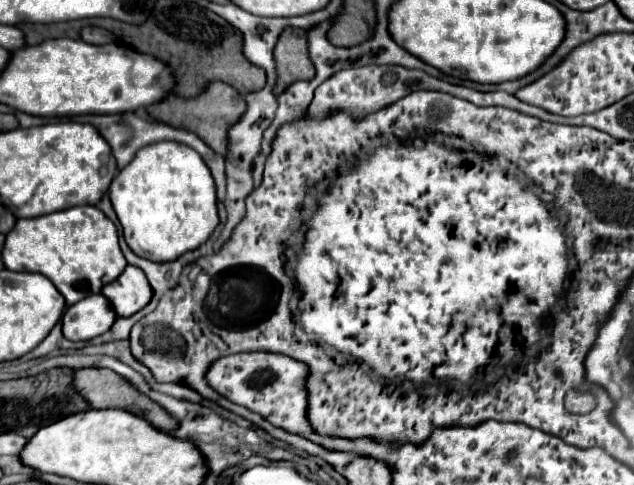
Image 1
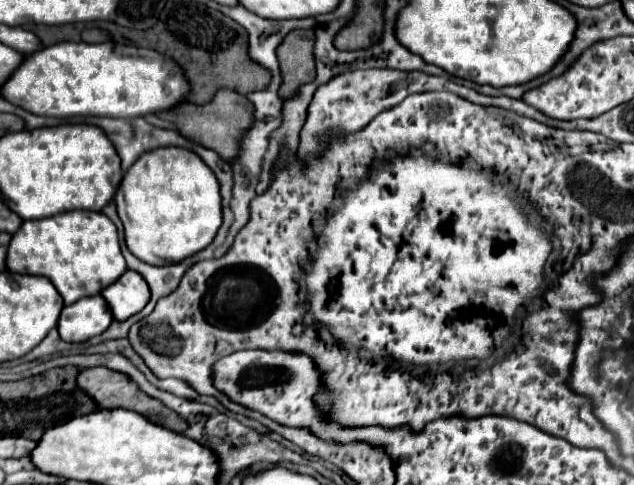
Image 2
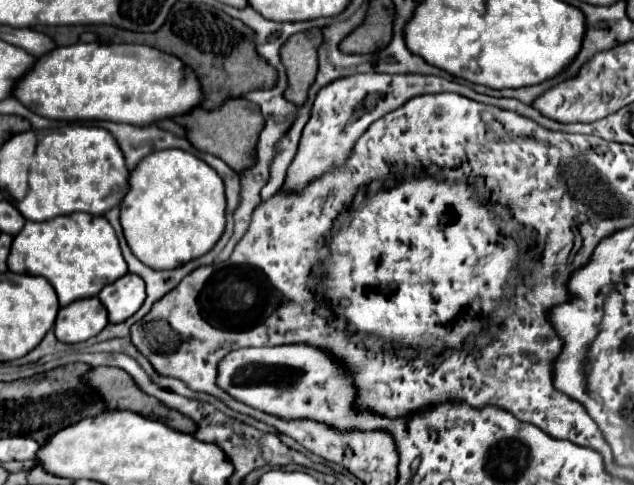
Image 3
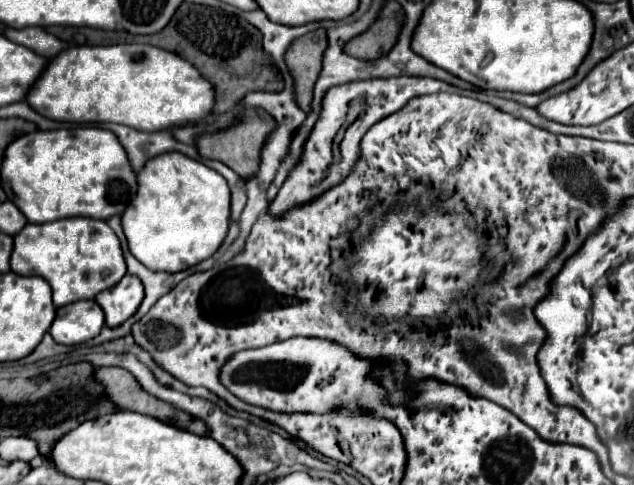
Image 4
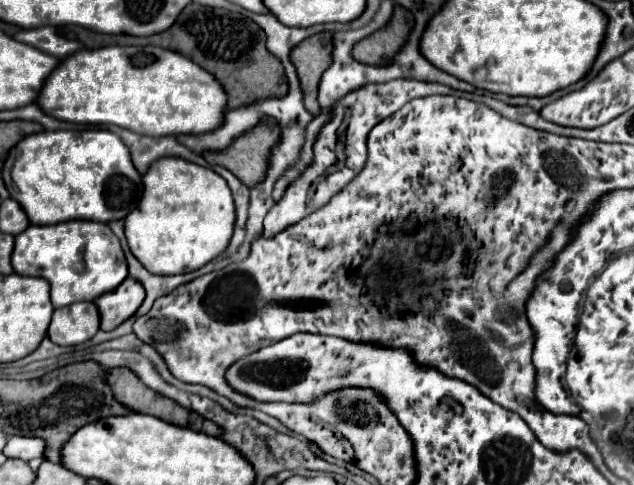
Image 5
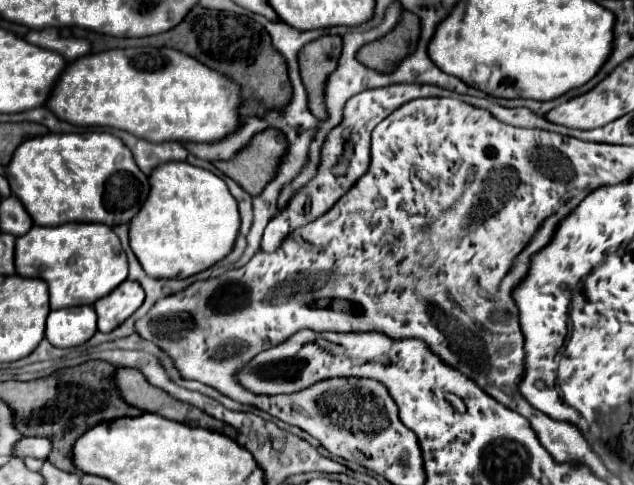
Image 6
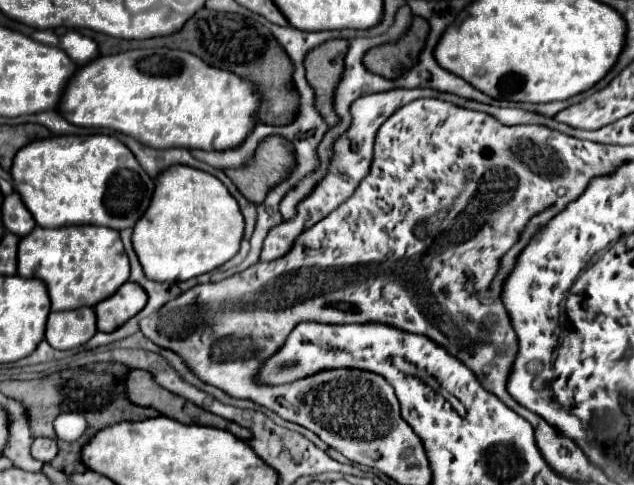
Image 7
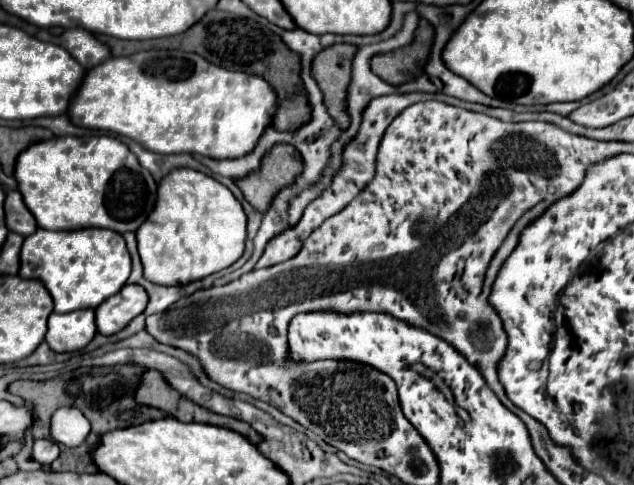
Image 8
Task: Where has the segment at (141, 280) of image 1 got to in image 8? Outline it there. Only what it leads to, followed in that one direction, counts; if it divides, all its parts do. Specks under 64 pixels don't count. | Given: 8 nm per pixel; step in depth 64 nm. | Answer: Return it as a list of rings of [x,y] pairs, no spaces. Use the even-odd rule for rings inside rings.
[[[126,284],[116,296],[104,300],[96,308],[96,328],[102,336],[112,336],[128,326],[132,318],[144,312],[148,304],[148,294],[142,286]]]

